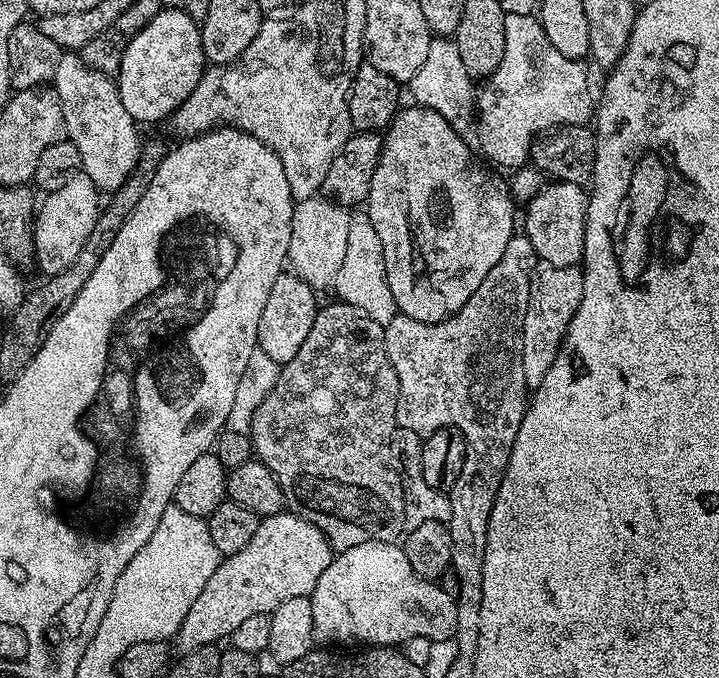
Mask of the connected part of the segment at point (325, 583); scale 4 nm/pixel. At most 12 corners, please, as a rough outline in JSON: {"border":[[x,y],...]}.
{"border":[[396,542],[337,551],[310,599],[324,646],[455,637],[455,599]]}

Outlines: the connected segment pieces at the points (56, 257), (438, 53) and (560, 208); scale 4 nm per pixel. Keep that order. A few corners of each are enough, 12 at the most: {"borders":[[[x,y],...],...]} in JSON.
{"borders":[[[83,170],[39,201],[32,233],[45,277],[82,254],[101,193]],[[433,38],[406,88],[467,133],[478,88],[452,38]],[[541,187],[522,212],[540,260],[577,267],[584,258],[588,192]]]}

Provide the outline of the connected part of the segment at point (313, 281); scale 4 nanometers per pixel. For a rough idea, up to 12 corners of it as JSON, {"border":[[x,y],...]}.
{"border":[[320,194],[293,207],[287,263],[335,285],[353,213]]}

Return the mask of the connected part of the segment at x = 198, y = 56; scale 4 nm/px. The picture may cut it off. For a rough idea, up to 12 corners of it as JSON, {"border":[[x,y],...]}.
{"border":[[164,8],[132,35],[118,87],[167,121],[205,67],[197,20]]}

